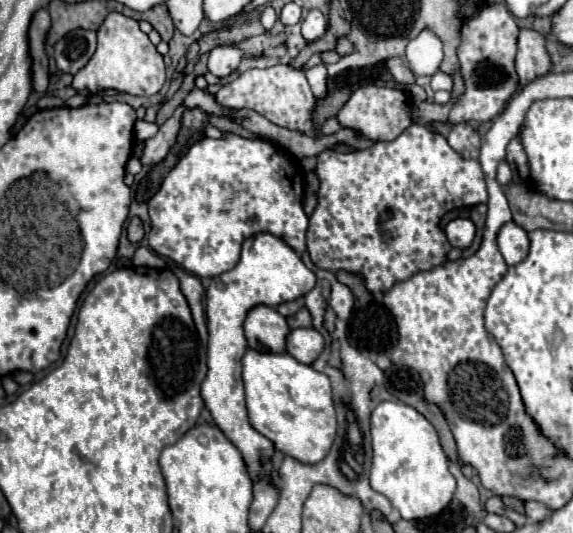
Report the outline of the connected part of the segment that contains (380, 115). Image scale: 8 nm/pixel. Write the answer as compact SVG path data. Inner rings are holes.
M367 85L359 87L351 99L339 109L337 119L343 127L353 127L359 129L365 137L375 139L375 141L393 141L403 133L411 123L411 103L405 97L403 91L399 89L389 89L389 87L377 87L377 85Z

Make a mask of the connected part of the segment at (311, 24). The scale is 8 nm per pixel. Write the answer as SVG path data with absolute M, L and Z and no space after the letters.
M311 9L303 19L303 37L307 41L315 41L325 35L325 17L319 9Z

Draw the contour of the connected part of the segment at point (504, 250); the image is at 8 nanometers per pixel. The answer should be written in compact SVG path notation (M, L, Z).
M513 221L505 223L497 235L499 251L507 265L517 265L529 253L529 237L527 231L517 227Z

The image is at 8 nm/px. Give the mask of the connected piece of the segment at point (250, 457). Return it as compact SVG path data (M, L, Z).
M257 233L243 243L239 263L221 273L219 277L211 279L207 287L207 377L201 385L201 397L205 407L211 411L215 425L227 435L227 439L241 451L247 473L253 481L269 479L275 487L279 487L281 477L273 465L275 447L265 435L255 431L247 419L245 411L245 395L243 395L243 381L241 381L241 357L247 349L247 341L243 335L243 321L249 309L255 305L271 305L277 307L285 301L295 301L297 297L307 295L315 287L315 275L309 271L301 257L279 237L271 233Z

